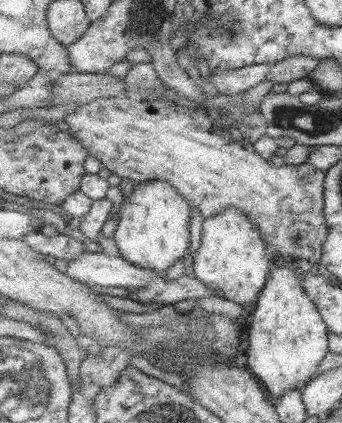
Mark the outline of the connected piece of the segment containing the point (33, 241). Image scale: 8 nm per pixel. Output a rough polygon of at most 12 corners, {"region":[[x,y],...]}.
{"region":[[39,229],[23,240],[37,252],[69,263],[87,252],[65,233],[47,237]]}

